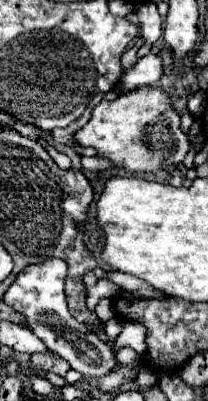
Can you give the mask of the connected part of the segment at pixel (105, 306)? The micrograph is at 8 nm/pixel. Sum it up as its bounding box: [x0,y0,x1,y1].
[95,298,115,324]

